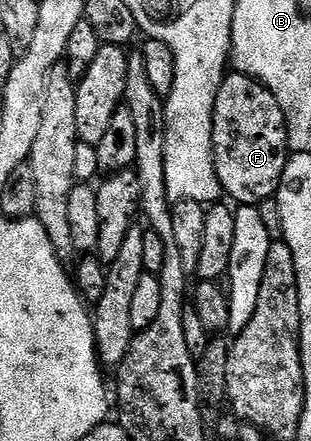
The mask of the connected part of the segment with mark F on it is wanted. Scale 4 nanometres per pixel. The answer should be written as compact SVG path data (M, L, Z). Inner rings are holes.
M231 71L227 74L222 79L214 103L212 146L218 181L223 193L231 196L229 199L235 205L256 206L277 197L290 139L286 133L284 110L280 110L280 102L276 102L272 90L243 72Z

